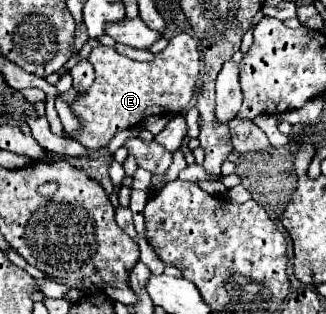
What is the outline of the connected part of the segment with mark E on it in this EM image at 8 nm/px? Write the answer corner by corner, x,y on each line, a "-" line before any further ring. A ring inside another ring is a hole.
189,34
171,38
169,46
151,62
131,60
109,46
95,46
89,54
89,62
95,68
95,82
71,104
71,110
81,126
79,136
73,140
87,150
97,150
109,144
119,130
137,126
149,116
183,112
191,102
199,80
199,50
197,42

